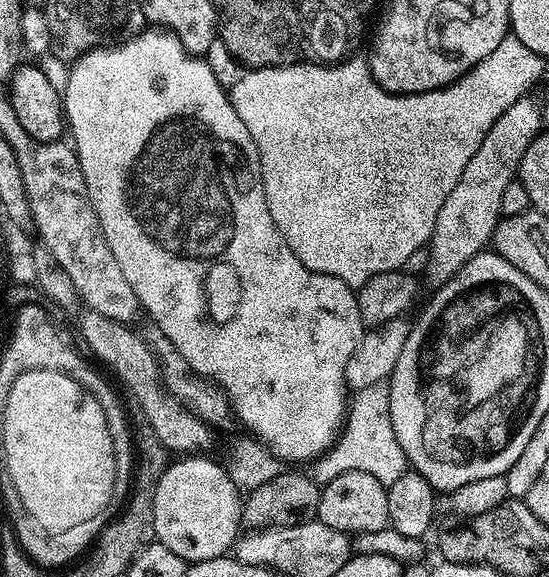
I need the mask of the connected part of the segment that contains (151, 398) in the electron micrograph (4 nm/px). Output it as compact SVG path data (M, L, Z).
M82 309L79 316L79 330L83 336L84 342L88 348L105 364L112 368L124 386L133 396L136 404L139 406L146 422L149 424L148 429L156 439L166 449L175 454L203 454L207 452L215 438L214 429L208 423L199 419L194 412L188 410L187 405L179 401L173 393L168 392L168 388L161 380L161 372L154 353L151 351L147 342L131 330L126 323L111 320L99 312L93 312L89 309Z

